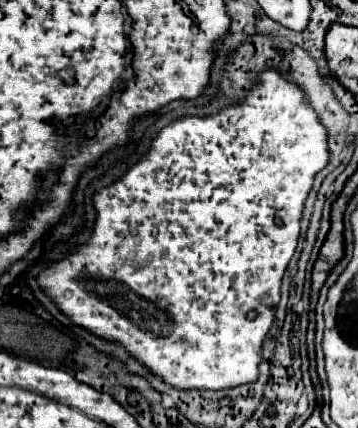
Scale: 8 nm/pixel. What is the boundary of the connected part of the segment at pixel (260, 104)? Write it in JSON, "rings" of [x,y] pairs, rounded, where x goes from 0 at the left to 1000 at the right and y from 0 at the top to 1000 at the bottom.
{"rings":[[[737,166],[726,180],[726,199],[709,203],[693,227],[587,273],[508,273],[469,297],[458,297],[441,320],[425,329],[425,348],[413,362],[391,371],[341,418],[318,432],[291,437],[263,456],[263,484],[274,493],[257,558],[229,572],[212,591],[184,600],[179,610],[145,619],[134,633],[106,643],[112,671],[151,699],[173,731],[196,741],[201,755],[240,764],[251,778],[318,792],[341,801],[380,839],[391,839],[425,871],[453,881],[492,909],[631,909],[654,900],[682,900],[721,881],[721,853],[732,843],[726,815],[732,797],[760,764],[765,722],[782,703],[782,661],[804,610],[821,596],[832,544],[838,544],[838,507],[849,488],[849,465],[872,442],[877,409],[905,395],[916,381],[916,339],[911,339],[911,301],[894,292],[883,264],[849,241],[849,217],[832,199],[793,189],[777,180],[777,166]]]}

